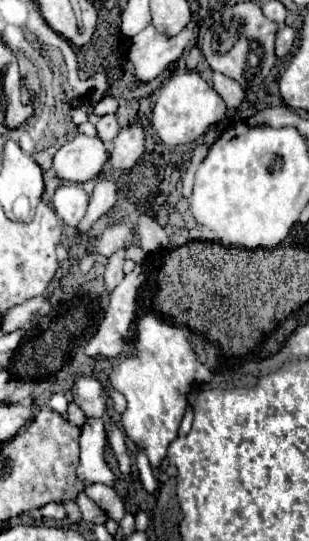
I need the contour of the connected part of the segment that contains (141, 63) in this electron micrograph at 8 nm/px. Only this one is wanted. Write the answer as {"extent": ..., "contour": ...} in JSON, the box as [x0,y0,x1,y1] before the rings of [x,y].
{"extent":[128,20,196,82],"contour":[[[190,20],[190,24],[176,36],[166,36],[158,32],[152,24],[148,24],[138,36],[132,38],[132,46],[128,52],[128,60],[134,66],[134,74],[140,82],[154,80],[162,70],[168,68],[168,64],[176,62],[188,42],[194,36],[196,20]]]}

